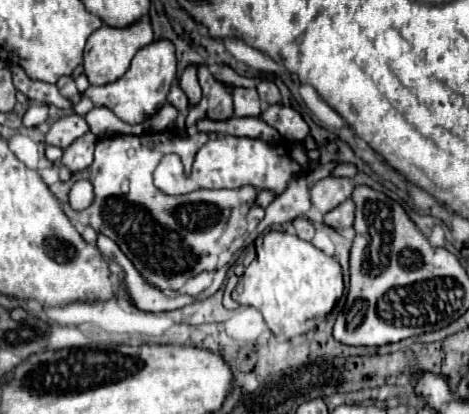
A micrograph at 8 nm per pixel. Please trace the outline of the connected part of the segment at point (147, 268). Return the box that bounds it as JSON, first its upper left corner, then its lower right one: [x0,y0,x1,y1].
[51,131,233,291]

